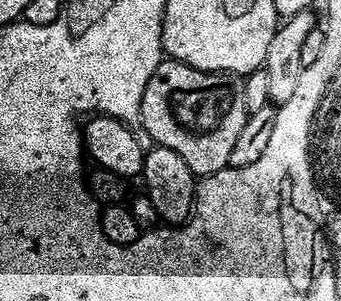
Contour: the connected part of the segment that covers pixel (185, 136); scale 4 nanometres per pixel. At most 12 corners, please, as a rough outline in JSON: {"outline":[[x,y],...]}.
{"outline":[[165,58],[139,126],[203,177],[228,167],[243,78]]}

